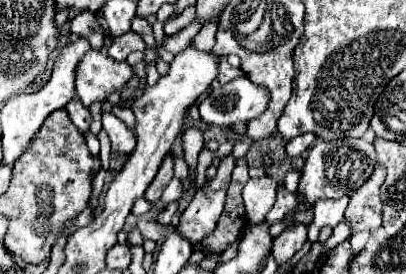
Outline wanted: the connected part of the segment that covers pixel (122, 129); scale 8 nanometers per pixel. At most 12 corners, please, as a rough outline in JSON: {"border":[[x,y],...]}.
{"border":[[112,112],[102,114],[102,126],[114,152],[130,154],[134,132]]}

